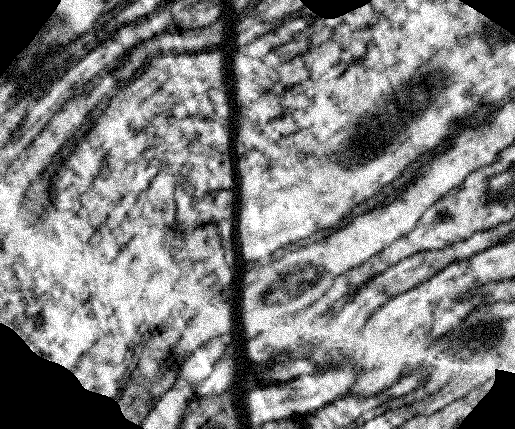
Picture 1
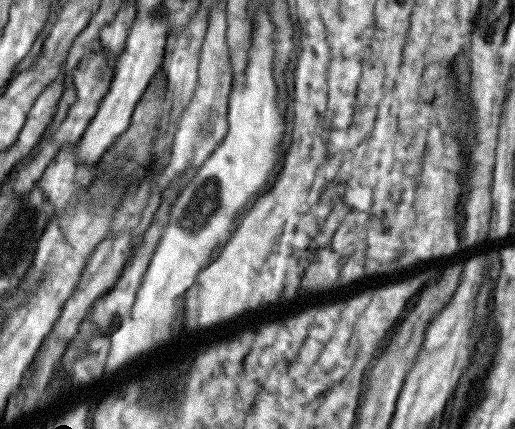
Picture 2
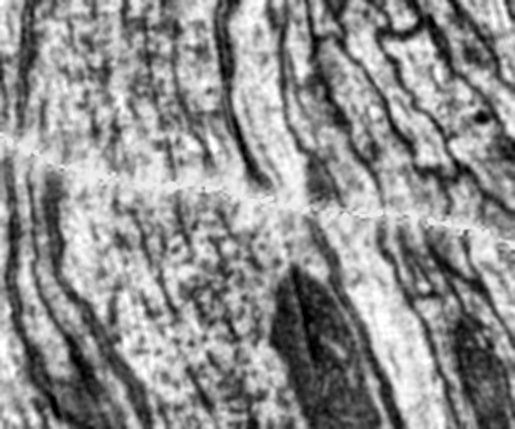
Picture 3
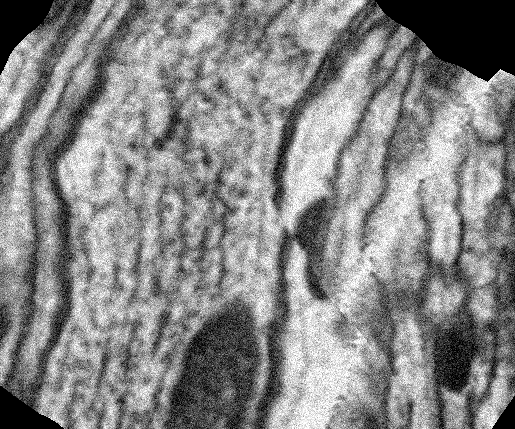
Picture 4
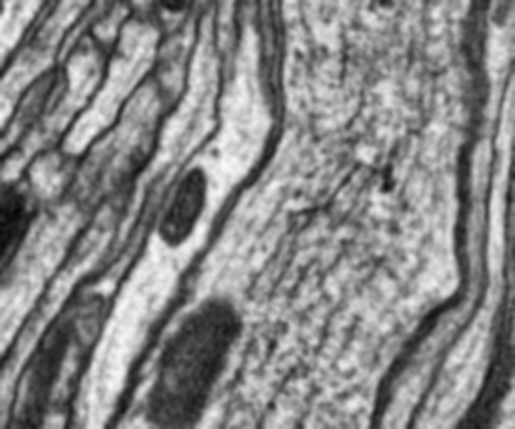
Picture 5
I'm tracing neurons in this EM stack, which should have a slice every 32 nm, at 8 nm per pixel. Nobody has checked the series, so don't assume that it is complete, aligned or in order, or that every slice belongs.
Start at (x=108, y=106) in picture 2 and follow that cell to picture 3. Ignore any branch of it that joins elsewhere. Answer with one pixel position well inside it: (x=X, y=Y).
(x=363, y=22)

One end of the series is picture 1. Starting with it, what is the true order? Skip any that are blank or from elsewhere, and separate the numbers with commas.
1, 2, 5, 4, 3

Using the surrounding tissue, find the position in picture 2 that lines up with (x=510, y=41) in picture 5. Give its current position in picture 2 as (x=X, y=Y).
(x=499, y=62)

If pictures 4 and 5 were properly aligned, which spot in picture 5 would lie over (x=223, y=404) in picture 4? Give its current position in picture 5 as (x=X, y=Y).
(x=178, y=355)

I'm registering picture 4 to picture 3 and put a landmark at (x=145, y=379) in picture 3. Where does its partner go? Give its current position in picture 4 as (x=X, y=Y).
(x=75, y=304)

